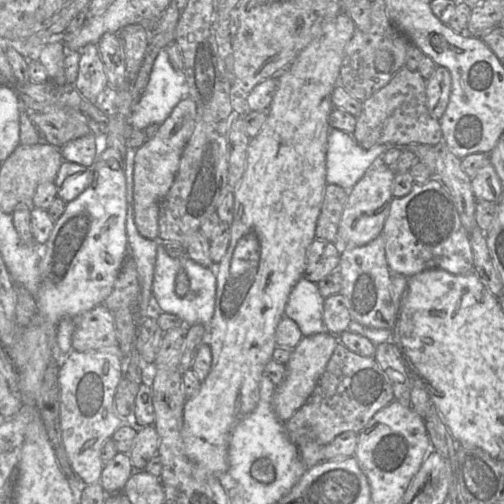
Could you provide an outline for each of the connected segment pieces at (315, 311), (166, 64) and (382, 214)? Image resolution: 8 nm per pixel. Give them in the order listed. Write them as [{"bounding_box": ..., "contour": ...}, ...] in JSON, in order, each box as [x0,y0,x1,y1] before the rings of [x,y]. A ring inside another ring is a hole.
[{"bounding_box":[284,276,327,337],"contour":[[[302,276],[289,294],[284,316],[298,325],[304,337],[310,336],[327,332],[323,322],[323,307],[324,298],[319,293],[317,283]]]},{"bounding_box":[129,48,185,130],"contour":[[[164,48],[154,60],[147,86],[131,111],[129,125],[144,130],[151,124],[162,124],[185,96],[184,72],[172,67]]]},{"bounding_box":[337,157,395,247],"contour":[[[377,157],[363,177],[347,192],[337,231],[340,247],[363,246],[382,233],[393,198],[394,178],[395,173]]]}]

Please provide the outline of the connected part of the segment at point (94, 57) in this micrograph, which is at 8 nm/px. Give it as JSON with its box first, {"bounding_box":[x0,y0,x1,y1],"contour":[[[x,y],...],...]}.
{"bounding_box":[73,44,108,104],"contour":[[[88,44],[80,50],[78,75],[73,85],[84,99],[93,104],[108,85],[97,44]]]}

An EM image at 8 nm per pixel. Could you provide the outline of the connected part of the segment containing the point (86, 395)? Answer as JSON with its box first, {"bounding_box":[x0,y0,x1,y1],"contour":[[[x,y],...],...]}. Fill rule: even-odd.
{"bounding_box":[59,346,121,485],"contour":[[[119,346],[85,352],[73,350],[59,368],[62,441],[73,471],[85,485],[100,481],[104,468],[102,445],[120,427],[121,420],[114,413],[114,396],[121,378]]]}

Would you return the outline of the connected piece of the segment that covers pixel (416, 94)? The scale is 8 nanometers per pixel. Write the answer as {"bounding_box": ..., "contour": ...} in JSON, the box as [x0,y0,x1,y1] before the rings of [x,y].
{"bounding_box":[352,68,442,149],"contour":[[[401,68],[386,86],[362,102],[362,111],[356,117],[352,137],[364,149],[384,144],[428,144],[440,147],[442,131],[439,121],[427,109],[426,80],[418,71]]]}

